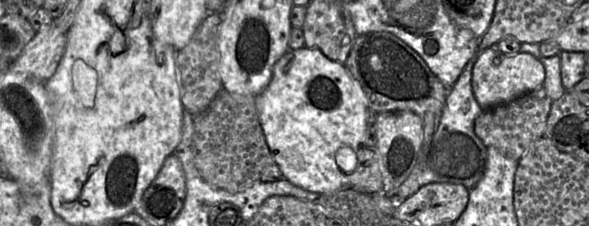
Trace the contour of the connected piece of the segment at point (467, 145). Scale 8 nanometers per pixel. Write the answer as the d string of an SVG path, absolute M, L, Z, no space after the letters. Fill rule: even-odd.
M476 57L466 64L457 81L448 90L439 125L430 143L424 143L422 139L422 147L412 172L397 188L396 195L389 198L395 205L399 205L422 186L430 183L461 184L472 189L483 177L487 147L474 132L474 121L483 111L474 97L471 85L475 60Z

